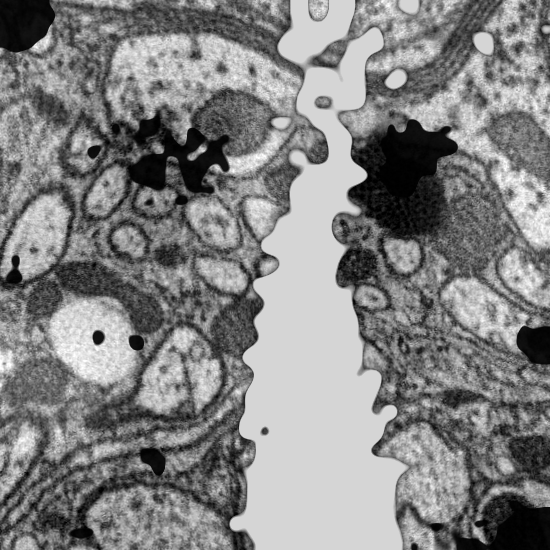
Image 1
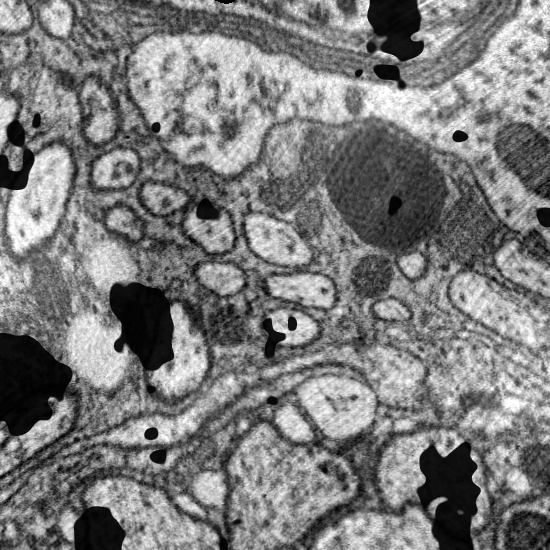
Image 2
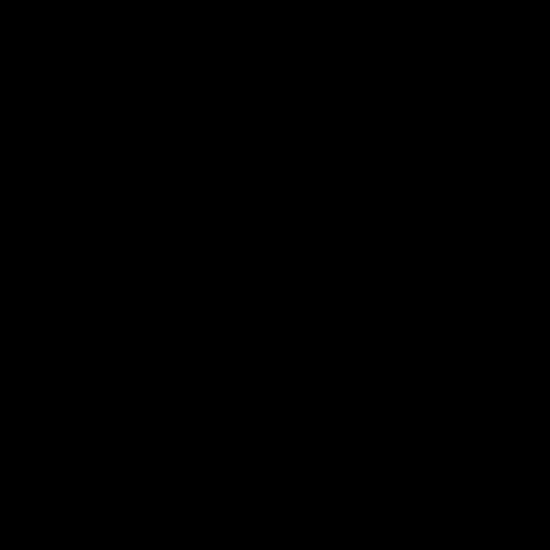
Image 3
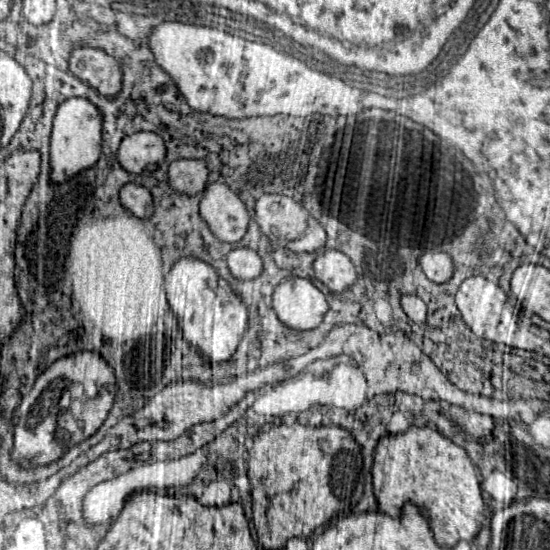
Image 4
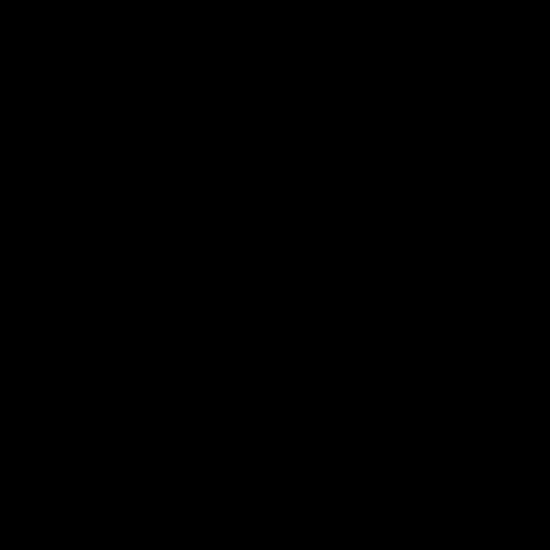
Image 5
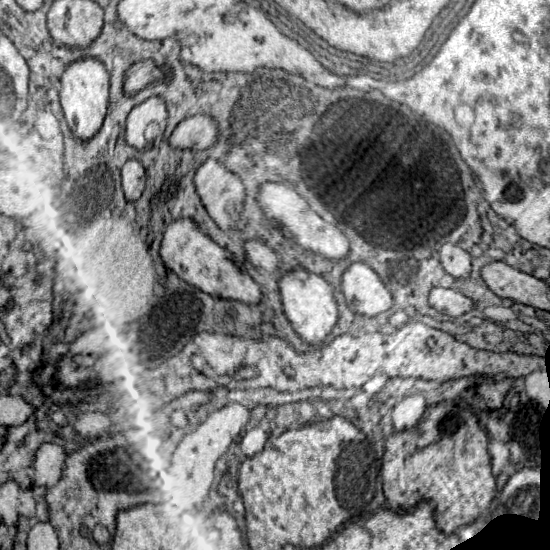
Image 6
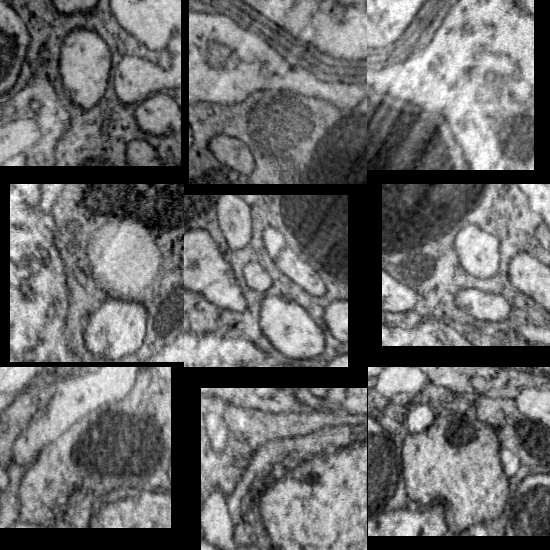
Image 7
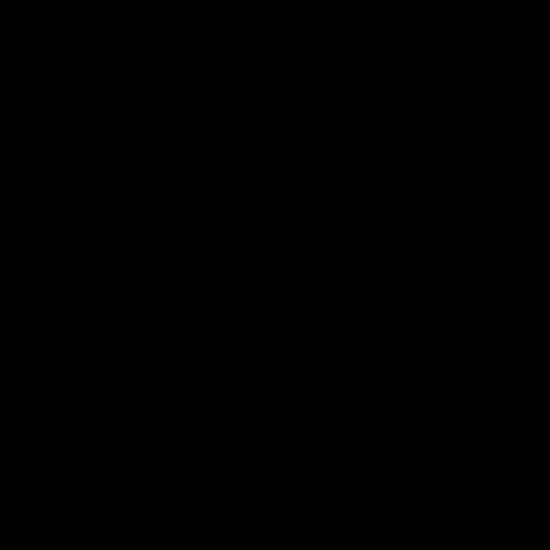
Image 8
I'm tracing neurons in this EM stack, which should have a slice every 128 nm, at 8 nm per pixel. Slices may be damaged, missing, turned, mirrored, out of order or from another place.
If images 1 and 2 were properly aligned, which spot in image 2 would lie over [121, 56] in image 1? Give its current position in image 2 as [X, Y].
[136, 58]

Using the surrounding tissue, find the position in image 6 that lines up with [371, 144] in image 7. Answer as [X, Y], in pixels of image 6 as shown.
[394, 143]

